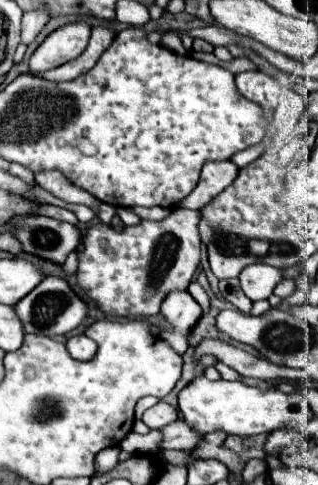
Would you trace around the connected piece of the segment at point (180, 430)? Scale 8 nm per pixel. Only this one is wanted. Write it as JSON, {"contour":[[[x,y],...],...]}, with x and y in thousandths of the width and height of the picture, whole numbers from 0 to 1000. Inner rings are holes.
{"contour":[[[550,866],[544,874],[513,878],[506,887],[506,928],[601,928],[613,924],[638,899],[601,887],[575,866]]]}

